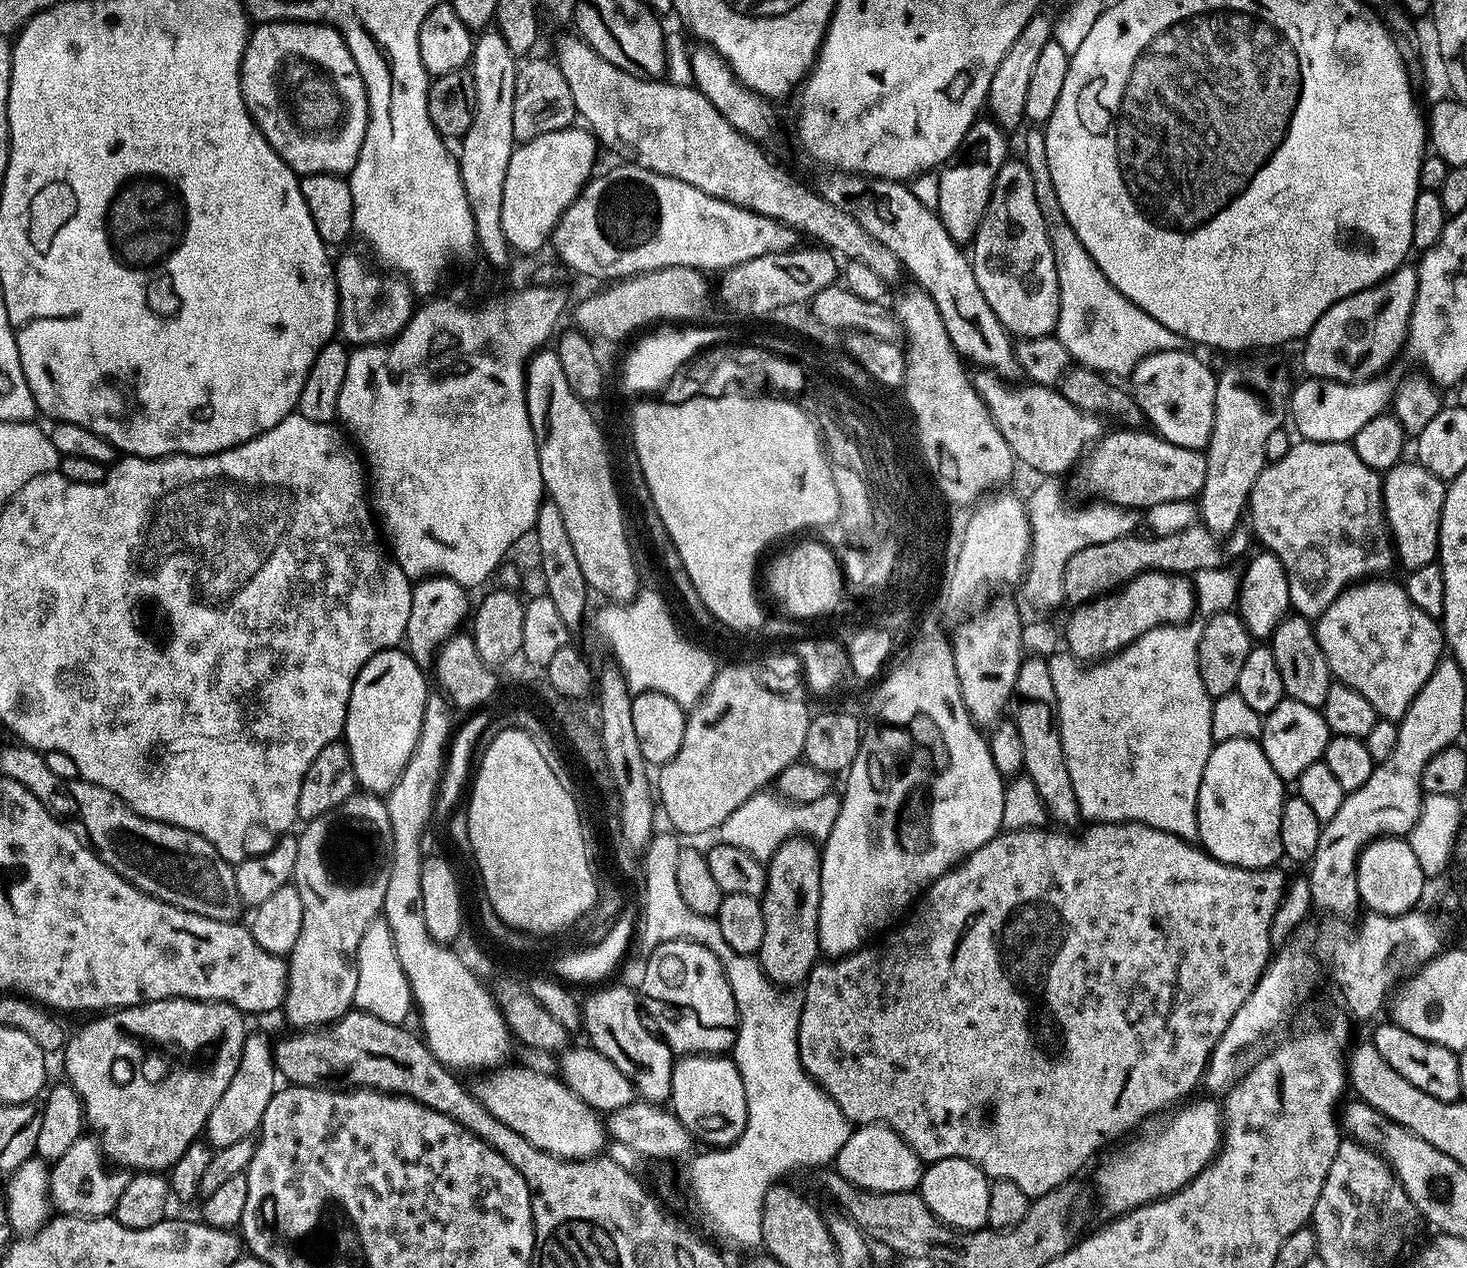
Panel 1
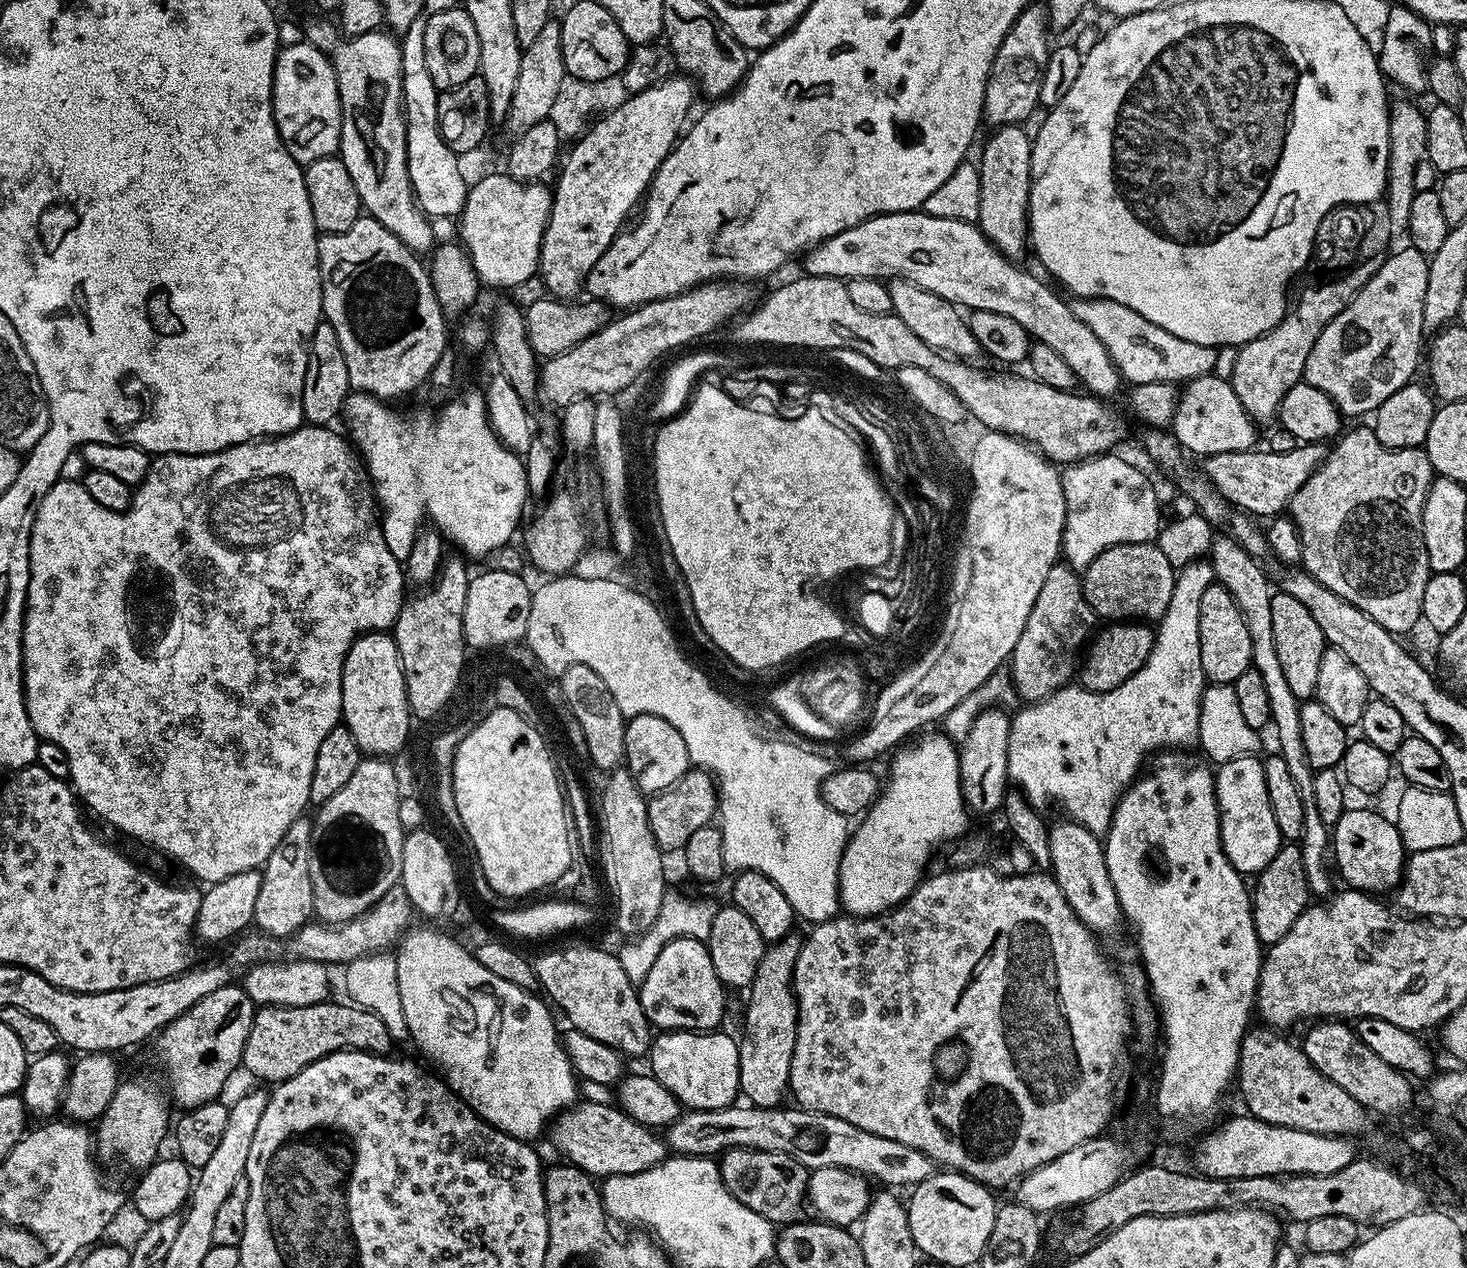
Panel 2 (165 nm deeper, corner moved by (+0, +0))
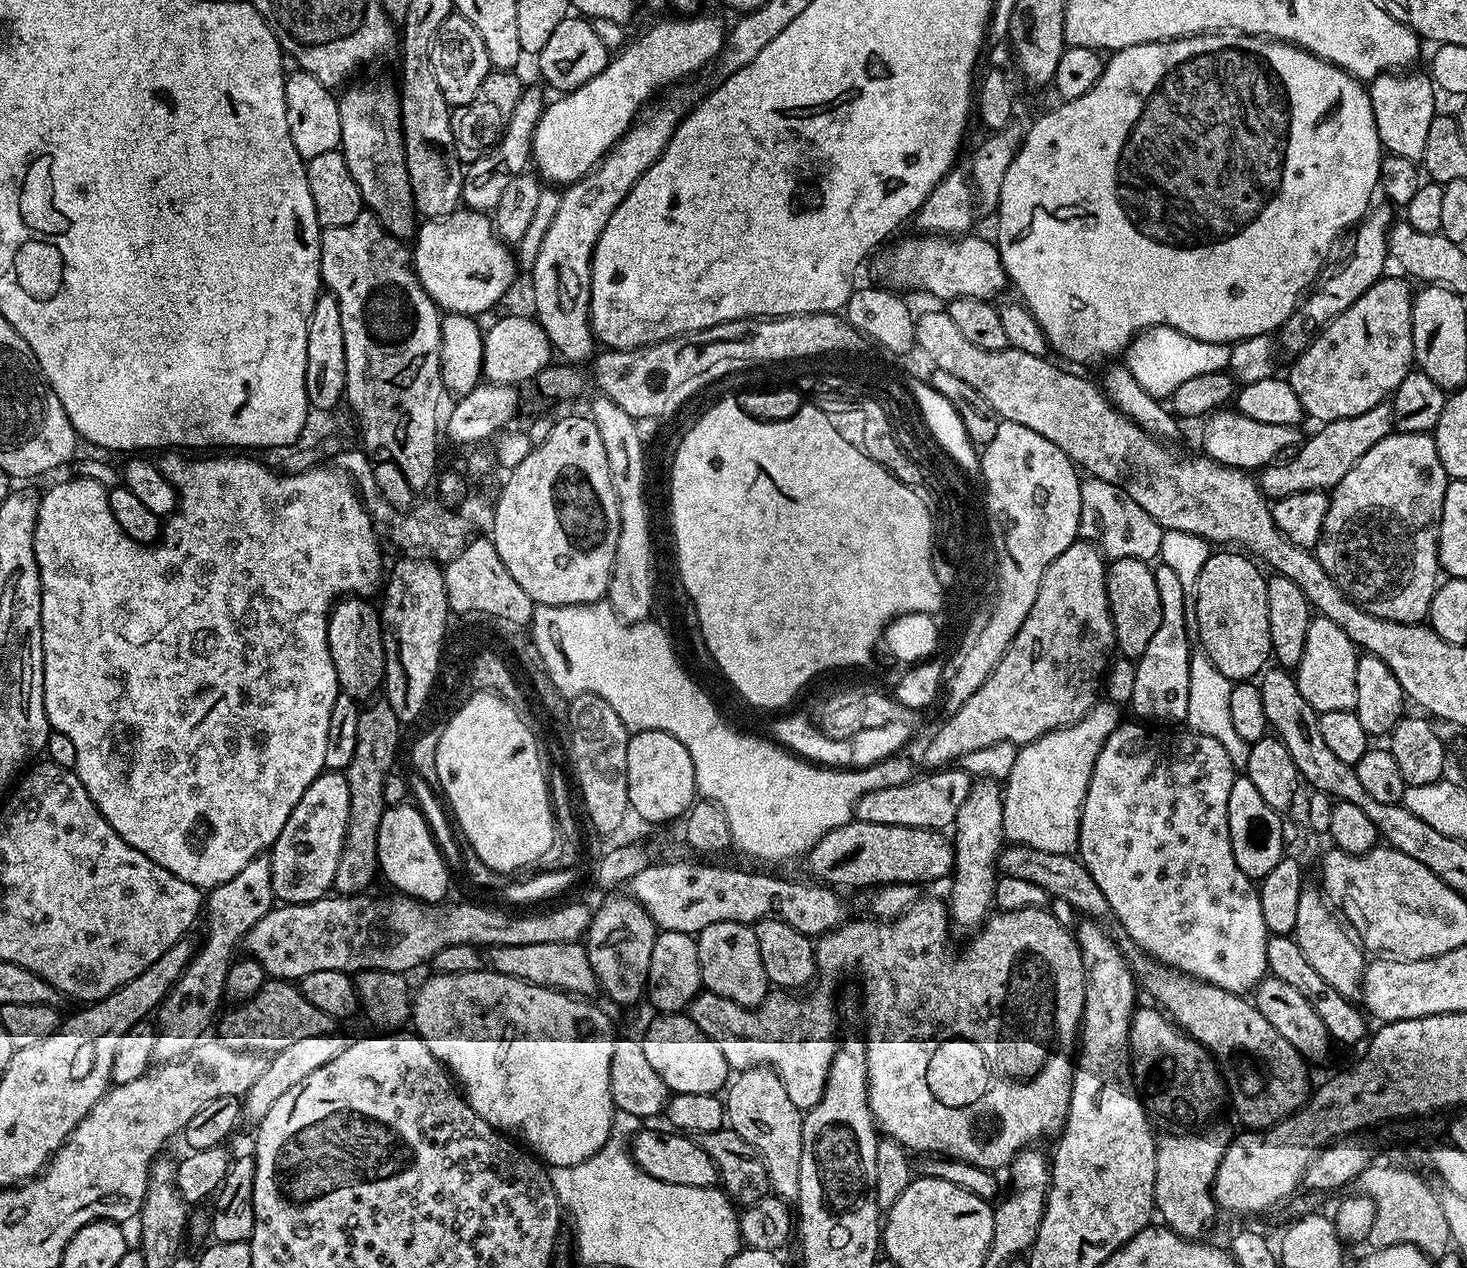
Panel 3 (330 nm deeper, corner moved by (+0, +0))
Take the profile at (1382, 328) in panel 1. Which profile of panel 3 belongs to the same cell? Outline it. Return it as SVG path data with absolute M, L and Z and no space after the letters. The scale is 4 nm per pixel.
M1385 275L1350 310L1341 312L1335 320L1329 320L1312 337L1307 348L1295 357L1292 369L1286 373L1288 384L1298 394L1305 413L1316 422L1341 420L1358 414L1366 414L1374 406L1385 403L1406 378L1414 364L1412 355L1412 298L1413 289L1408 289L1409 281L1399 275Z

